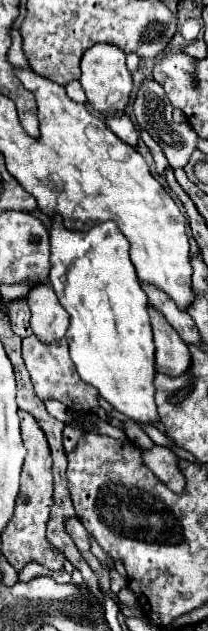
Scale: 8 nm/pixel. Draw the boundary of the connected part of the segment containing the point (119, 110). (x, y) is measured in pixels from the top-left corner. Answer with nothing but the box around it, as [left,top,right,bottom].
[81,46,133,118]

